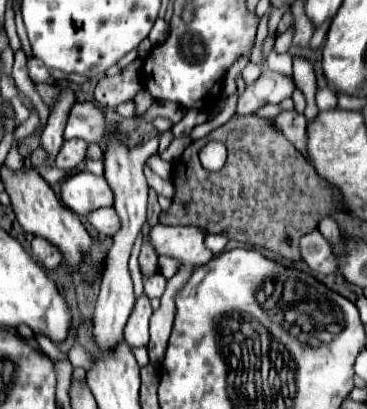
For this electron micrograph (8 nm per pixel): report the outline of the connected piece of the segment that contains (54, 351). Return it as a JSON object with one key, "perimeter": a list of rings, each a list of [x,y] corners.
{"perimeter":[[[38,336],[36,338],[36,342],[38,342],[38,346],[52,358],[52,360],[62,360],[62,358],[66,358],[66,354],[62,354],[60,350],[58,350],[58,346],[56,344],[52,344],[46,336]]]}

